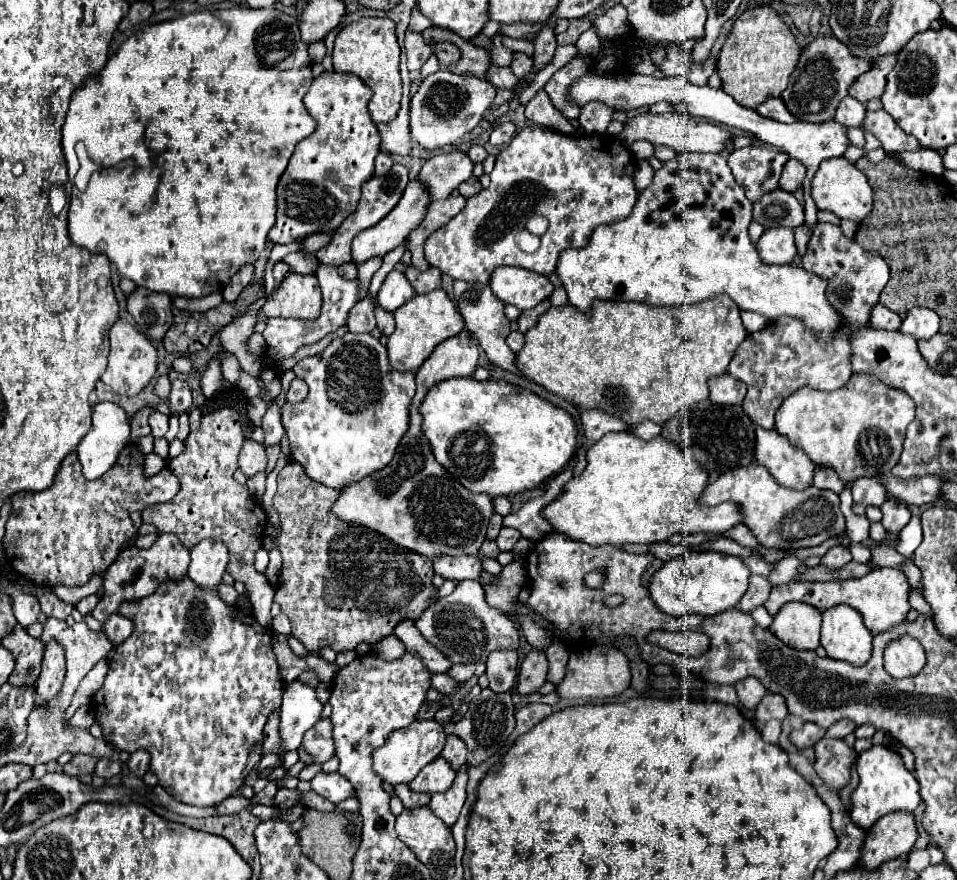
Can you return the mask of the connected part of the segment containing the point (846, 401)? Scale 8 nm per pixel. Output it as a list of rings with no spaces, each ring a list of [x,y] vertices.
[[[854,374],[842,388],[834,392],[800,388],[798,392],[790,394],[776,416],[776,432],[784,434],[792,446],[802,448],[816,464],[834,468],[846,484],[852,484],[862,476],[890,474],[890,468],[898,462],[898,456],[902,452],[902,436],[906,434],[906,428],[914,420],[914,416],[916,406],[902,390],[888,388],[876,376]]]

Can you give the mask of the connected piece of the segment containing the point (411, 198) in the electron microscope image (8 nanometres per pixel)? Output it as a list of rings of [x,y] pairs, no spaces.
[[[412,180],[408,186],[406,186],[406,192],[402,194],[402,200],[394,206],[394,210],[390,212],[390,216],[386,216],[384,220],[380,220],[376,226],[360,232],[354,242],[352,242],[352,262],[358,266],[370,258],[384,258],[390,250],[394,250],[396,246],[400,246],[406,236],[414,230],[414,226],[418,226],[424,218],[424,212],[426,212],[426,206],[430,204],[430,198],[428,198],[428,192],[422,184],[418,184],[416,180]]]

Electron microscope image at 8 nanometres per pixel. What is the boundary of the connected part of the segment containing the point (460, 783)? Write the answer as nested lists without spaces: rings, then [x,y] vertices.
[[[462,764],[462,768],[456,772],[456,778],[452,782],[452,786],[446,790],[446,792],[440,792],[440,794],[432,794],[432,800],[430,800],[430,808],[432,812],[442,818],[448,826],[452,826],[464,806],[464,800],[466,800],[466,780],[468,780],[468,774],[466,774],[466,764]]]

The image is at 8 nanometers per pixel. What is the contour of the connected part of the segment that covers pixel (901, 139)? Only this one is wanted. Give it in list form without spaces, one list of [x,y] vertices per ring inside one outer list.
[[[876,110],[866,114],[866,124],[862,124],[864,130],[870,130],[880,142],[884,152],[916,152],[922,146],[914,136],[904,134],[898,124],[894,124],[894,118],[886,110]]]

